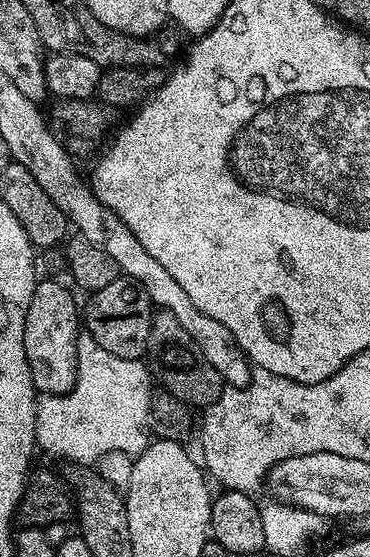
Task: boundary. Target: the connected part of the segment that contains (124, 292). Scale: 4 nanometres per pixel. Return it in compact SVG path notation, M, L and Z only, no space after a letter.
M119 274L113 282L109 282L109 286L101 286L101 290L90 293L86 299L87 309L82 309L81 320L93 342L97 342L101 350L117 354L117 358L140 359L147 351L153 315L153 305L146 288Z

